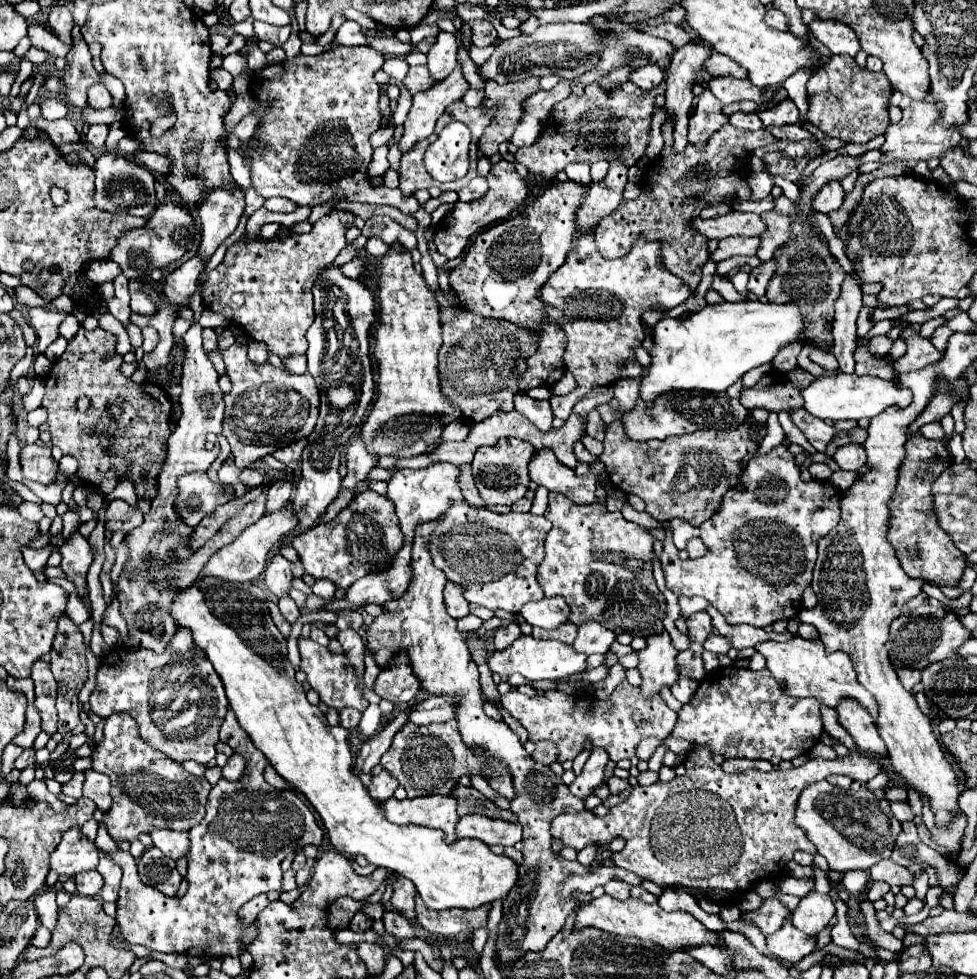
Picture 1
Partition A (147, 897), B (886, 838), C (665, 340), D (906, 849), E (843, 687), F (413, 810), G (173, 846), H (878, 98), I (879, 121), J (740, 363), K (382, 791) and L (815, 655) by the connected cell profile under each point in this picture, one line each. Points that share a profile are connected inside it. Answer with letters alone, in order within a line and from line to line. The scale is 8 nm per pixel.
A
B
C J
D
E L
F
G
H I
K

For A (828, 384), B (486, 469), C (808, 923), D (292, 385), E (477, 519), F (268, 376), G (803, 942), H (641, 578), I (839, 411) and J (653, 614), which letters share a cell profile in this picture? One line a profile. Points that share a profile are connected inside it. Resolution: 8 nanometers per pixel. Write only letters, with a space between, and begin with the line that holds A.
A I
B
C
D F
E
G
H J

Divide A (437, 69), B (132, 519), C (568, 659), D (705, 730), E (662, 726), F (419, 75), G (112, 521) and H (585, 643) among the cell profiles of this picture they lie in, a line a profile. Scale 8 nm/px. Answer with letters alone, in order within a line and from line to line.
A
B G
C
D
E
F
H

